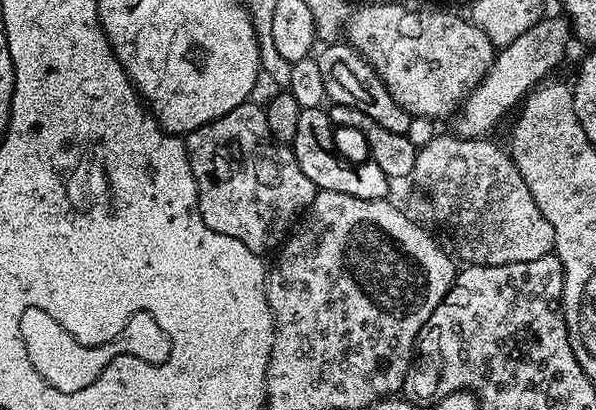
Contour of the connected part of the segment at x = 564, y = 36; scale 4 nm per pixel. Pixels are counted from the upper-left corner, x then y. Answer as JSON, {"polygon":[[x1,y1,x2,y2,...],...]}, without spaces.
{"polygon":[[542,16,515,43,507,43,496,50,493,62,480,83,469,92,456,114,456,136,466,139,481,139,489,133,505,116,508,118,521,102,550,76,549,73,565,57,565,48,571,42,571,26,564,16]]}

